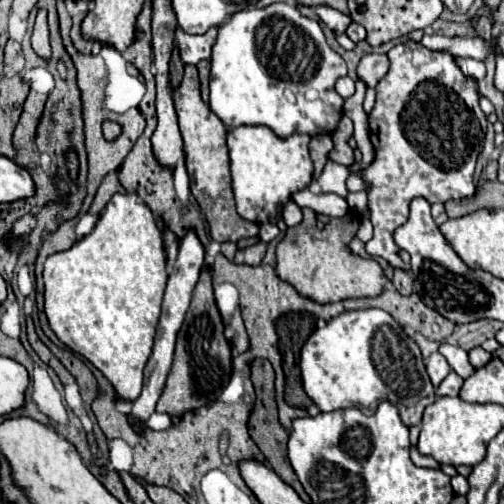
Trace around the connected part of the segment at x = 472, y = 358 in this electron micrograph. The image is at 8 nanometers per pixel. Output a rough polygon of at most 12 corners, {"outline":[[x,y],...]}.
{"outline":[[483,348],[469,350],[473,368],[485,366],[491,354]]}

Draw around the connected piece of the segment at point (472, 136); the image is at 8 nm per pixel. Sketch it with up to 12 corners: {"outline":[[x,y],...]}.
{"outline":[[389,52],[369,114],[371,256],[409,202],[461,200],[487,116],[453,56]]}

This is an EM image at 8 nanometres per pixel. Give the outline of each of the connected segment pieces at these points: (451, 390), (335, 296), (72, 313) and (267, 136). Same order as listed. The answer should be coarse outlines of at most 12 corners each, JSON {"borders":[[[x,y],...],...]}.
{"borders":[[[449,372],[435,396],[457,396],[463,378]],[[361,216],[277,244],[277,276],[315,302],[377,296],[387,278],[347,246]],[[137,194],[51,254],[55,336],[135,402],[167,284]],[[227,130],[237,212],[277,222],[311,182],[309,134]]]}

